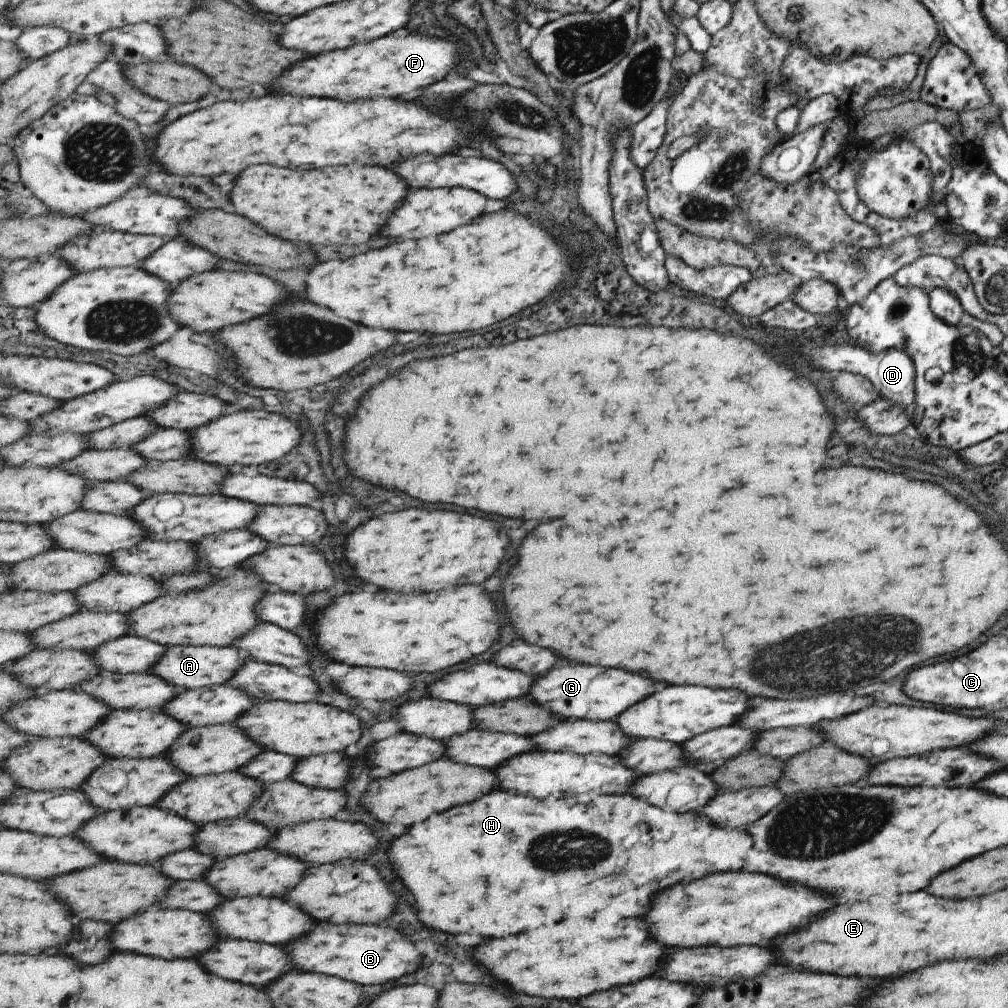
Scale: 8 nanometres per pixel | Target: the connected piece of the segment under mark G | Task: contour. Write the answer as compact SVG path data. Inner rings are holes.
M561 660L559 668L552 668L545 675L535 678L527 698L562 719L587 719L590 721L615 721L635 703L649 698L658 688L653 680L613 668L583 666Z

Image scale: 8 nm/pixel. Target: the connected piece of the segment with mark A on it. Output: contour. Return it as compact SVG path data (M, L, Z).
M175 645L162 656L162 659L155 663L150 672L162 677L163 680L181 689L198 689L206 686L225 685L235 674L245 666L247 654L237 647L229 645L222 647L217 645Z

